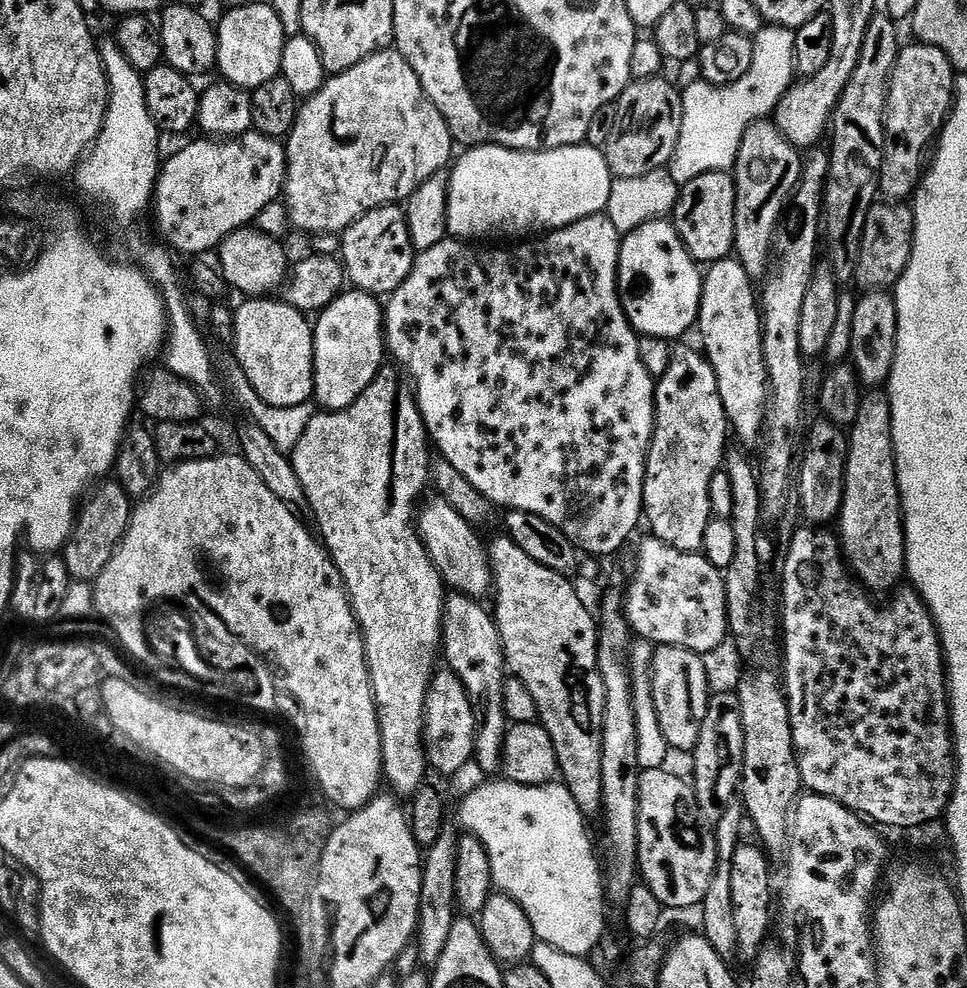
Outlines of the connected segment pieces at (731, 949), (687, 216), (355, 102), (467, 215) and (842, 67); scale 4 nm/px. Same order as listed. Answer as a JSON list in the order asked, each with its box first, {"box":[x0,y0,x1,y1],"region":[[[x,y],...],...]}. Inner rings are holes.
[{"box":[679,808,746,958],"region":[[[731,808],[725,809],[719,820],[719,826],[714,830],[714,845],[716,847],[716,868],[711,879],[710,890],[701,904],[686,907],[679,911],[681,922],[689,931],[697,931],[702,926],[701,933],[713,949],[725,958],[734,957],[739,953],[737,942],[736,919],[733,916],[732,895],[730,894],[730,877],[733,873],[733,856],[741,843],[742,828],[746,818],[743,813],[736,814]]]},{"box":[671,172,736,266],"region":[[[707,172],[679,189],[671,223],[689,256],[700,266],[711,266],[733,255],[736,242],[736,182],[728,172]]]},{"box":[282,50,454,234],"region":[[[395,50],[375,52],[345,72],[325,79],[322,87],[299,105],[286,143],[282,200],[284,196],[293,226],[304,232],[335,234],[343,233],[355,220],[361,220],[376,208],[407,201],[430,177],[449,167],[454,149],[447,122],[428,101],[412,67]]]},{"box":[444,144,613,242],"region":[[[486,144],[483,146],[472,146],[467,149],[468,152],[465,154],[464,157],[461,158],[460,161],[457,159],[455,161],[454,167],[451,169],[450,175],[448,176],[448,205],[446,206],[446,210],[444,211],[444,222],[446,225],[446,232],[449,237],[455,238],[461,242],[476,242],[472,240],[496,240],[499,236],[524,236],[520,238],[528,238],[531,237],[533,234],[544,234],[547,233],[549,230],[555,230],[557,228],[565,228],[566,226],[570,226],[574,222],[578,222],[582,218],[590,218],[591,216],[598,216],[601,215],[608,207],[608,199],[610,198],[610,190],[612,189],[612,182],[613,182],[613,174],[611,170],[608,169],[608,163],[606,162],[606,158],[604,157],[603,151],[599,148],[589,148],[587,146],[577,146],[575,148],[545,148],[538,152],[519,152],[518,150],[514,150],[513,148],[499,148],[497,144]]]},{"box":[774,16,864,150],"region":[[[844,16],[844,20],[836,20],[832,26],[832,56],[822,66],[817,76],[811,77],[807,82],[793,83],[788,93],[780,99],[774,113],[774,123],[782,135],[792,143],[797,150],[808,150],[824,136],[824,131],[829,131],[830,121],[840,103],[840,95],[856,73],[856,65],[860,63],[860,52],[864,48],[864,41],[860,39],[860,28],[864,26],[864,16]],[[804,83],[804,84],[800,84]],[[804,148],[804,149],[803,149]]]}]

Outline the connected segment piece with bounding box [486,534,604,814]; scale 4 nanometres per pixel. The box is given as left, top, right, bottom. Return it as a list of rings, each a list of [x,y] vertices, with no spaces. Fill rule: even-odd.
[[[499,534],[489,543],[486,548],[488,557],[488,566],[490,569],[490,588],[494,593],[496,591],[496,608],[494,607],[494,623],[496,632],[500,635],[500,646],[504,662],[509,672],[515,679],[522,681],[526,686],[526,690],[530,692],[530,698],[534,698],[536,703],[536,715],[539,723],[550,734],[552,745],[554,746],[554,754],[556,755],[556,766],[559,775],[562,777],[562,783],[567,788],[568,793],[572,795],[576,805],[580,807],[581,812],[585,814],[594,814],[601,811],[602,784],[600,782],[600,750],[602,747],[602,725],[604,722],[604,680],[600,676],[598,667],[598,628],[596,632],[596,624],[592,621],[593,613],[586,606],[582,606],[582,602],[576,593],[576,586],[563,572],[555,572],[546,566],[542,566],[538,562],[534,562],[534,558],[530,558],[530,554],[526,554],[524,550],[518,550],[516,543],[512,541],[506,534]]]

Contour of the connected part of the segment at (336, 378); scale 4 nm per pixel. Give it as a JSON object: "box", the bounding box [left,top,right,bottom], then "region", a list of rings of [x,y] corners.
{"box":[312,290,386,412],"region":[[[348,290],[337,296],[315,320],[312,328],[312,396],[321,404],[321,409],[342,412],[364,393],[366,386],[370,386],[372,379],[381,371],[380,363],[386,360],[386,349],[382,343],[382,308],[369,293]]]}

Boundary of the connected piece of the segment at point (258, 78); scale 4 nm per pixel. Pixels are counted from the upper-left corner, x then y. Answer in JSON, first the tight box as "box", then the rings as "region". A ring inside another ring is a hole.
{"box":[215,2,286,90],"region":[[[249,2],[241,8],[230,8],[223,13],[216,33],[215,67],[225,81],[238,88],[251,90],[280,76],[280,58],[284,49],[286,31],[280,25],[276,12],[268,4]]]}

